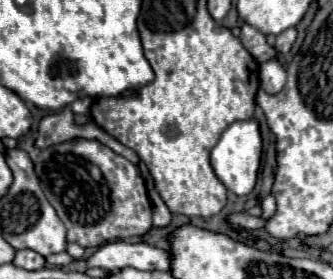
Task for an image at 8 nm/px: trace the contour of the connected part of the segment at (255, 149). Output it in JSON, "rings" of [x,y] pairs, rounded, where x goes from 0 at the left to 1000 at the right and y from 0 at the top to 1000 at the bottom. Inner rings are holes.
{"rings":[[[742,430],[742,437],[700,437],[664,487],[664,502],[646,516],[634,538],[634,595],[664,645],[664,659],[712,695],[712,703],[742,703],[772,652],[772,616],[784,588],[784,480],[772,430]]]}

